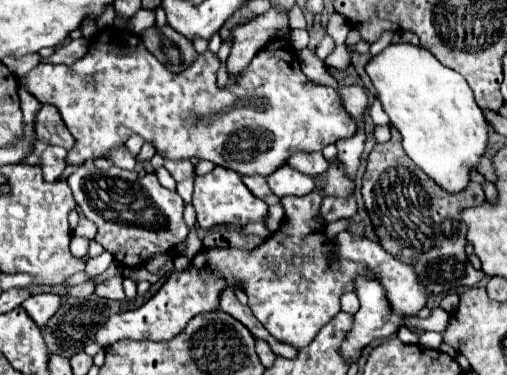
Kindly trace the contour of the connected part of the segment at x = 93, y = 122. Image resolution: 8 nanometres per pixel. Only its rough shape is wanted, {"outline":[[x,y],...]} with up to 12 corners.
{"outline":[[106,29],[20,77],[76,139],[270,175],[356,133],[292,51],[170,73]]}

